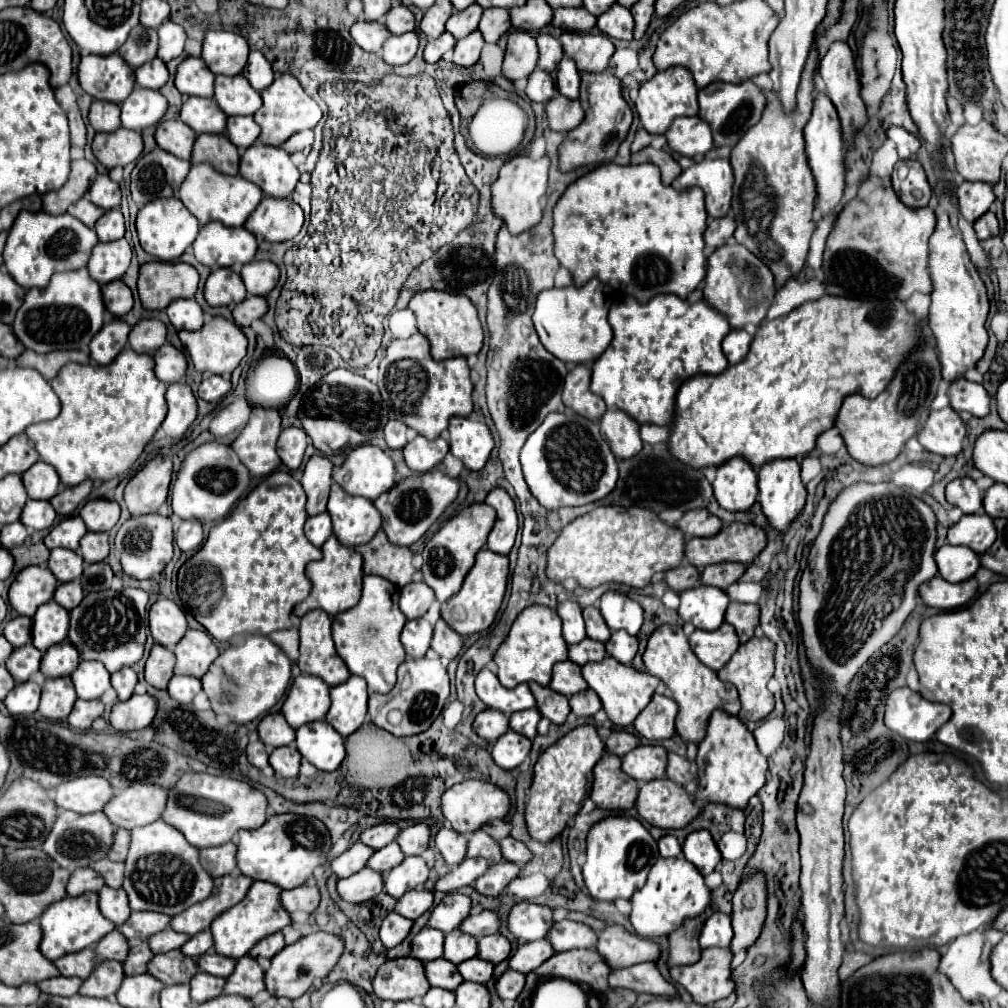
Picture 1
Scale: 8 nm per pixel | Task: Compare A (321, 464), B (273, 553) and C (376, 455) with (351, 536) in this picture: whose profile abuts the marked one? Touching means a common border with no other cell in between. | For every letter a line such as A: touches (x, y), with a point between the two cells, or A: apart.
A: touches (328, 495)
B: apart
C: touches (351, 494)

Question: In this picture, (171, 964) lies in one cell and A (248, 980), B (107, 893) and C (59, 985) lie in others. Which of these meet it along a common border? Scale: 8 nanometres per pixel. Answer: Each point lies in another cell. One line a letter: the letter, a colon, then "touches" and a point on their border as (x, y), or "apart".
A: apart
B: apart
C: apart

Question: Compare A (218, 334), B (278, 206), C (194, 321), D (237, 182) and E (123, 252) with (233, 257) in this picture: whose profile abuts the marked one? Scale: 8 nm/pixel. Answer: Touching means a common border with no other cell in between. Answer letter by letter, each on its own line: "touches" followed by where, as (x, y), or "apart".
A: apart
B: touches (251, 233)
C: apart
D: touches (222, 224)
E: apart

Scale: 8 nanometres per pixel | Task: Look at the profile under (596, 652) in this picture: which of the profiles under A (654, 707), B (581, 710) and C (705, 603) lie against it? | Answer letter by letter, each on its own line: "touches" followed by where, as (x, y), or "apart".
A: apart
B: apart
C: apart

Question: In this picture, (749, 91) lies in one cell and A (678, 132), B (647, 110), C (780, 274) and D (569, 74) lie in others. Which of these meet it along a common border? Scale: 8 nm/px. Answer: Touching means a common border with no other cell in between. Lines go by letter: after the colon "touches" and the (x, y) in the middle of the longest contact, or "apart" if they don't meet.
A: touches (710, 126)
B: touches (697, 102)
C: touches (754, 124)
D: apart

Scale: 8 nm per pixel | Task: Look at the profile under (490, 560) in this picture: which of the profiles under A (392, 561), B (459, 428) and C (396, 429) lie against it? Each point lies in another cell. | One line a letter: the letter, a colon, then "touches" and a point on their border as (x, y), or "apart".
A: apart
B: apart
C: apart

